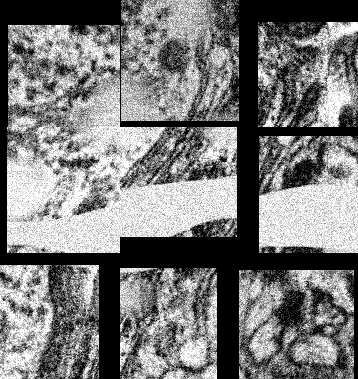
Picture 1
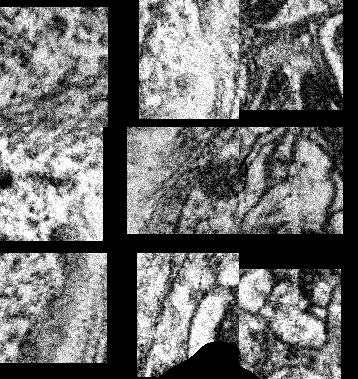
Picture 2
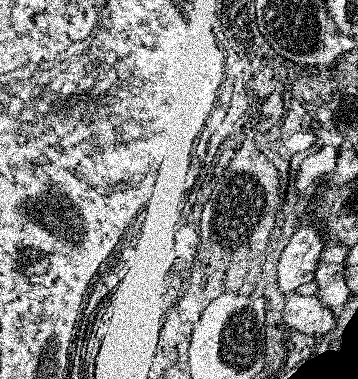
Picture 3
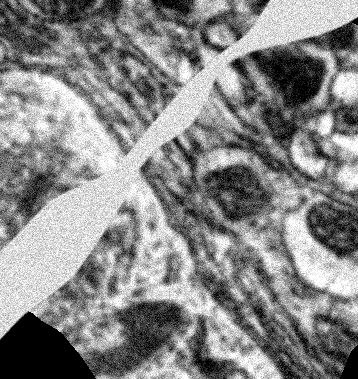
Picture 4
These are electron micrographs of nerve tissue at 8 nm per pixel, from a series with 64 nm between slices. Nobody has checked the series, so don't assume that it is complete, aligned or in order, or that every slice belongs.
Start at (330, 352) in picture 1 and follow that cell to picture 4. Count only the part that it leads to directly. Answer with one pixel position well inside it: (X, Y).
(353, 175)

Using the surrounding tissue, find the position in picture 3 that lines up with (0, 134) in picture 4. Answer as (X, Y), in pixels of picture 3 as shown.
(105, 21)

